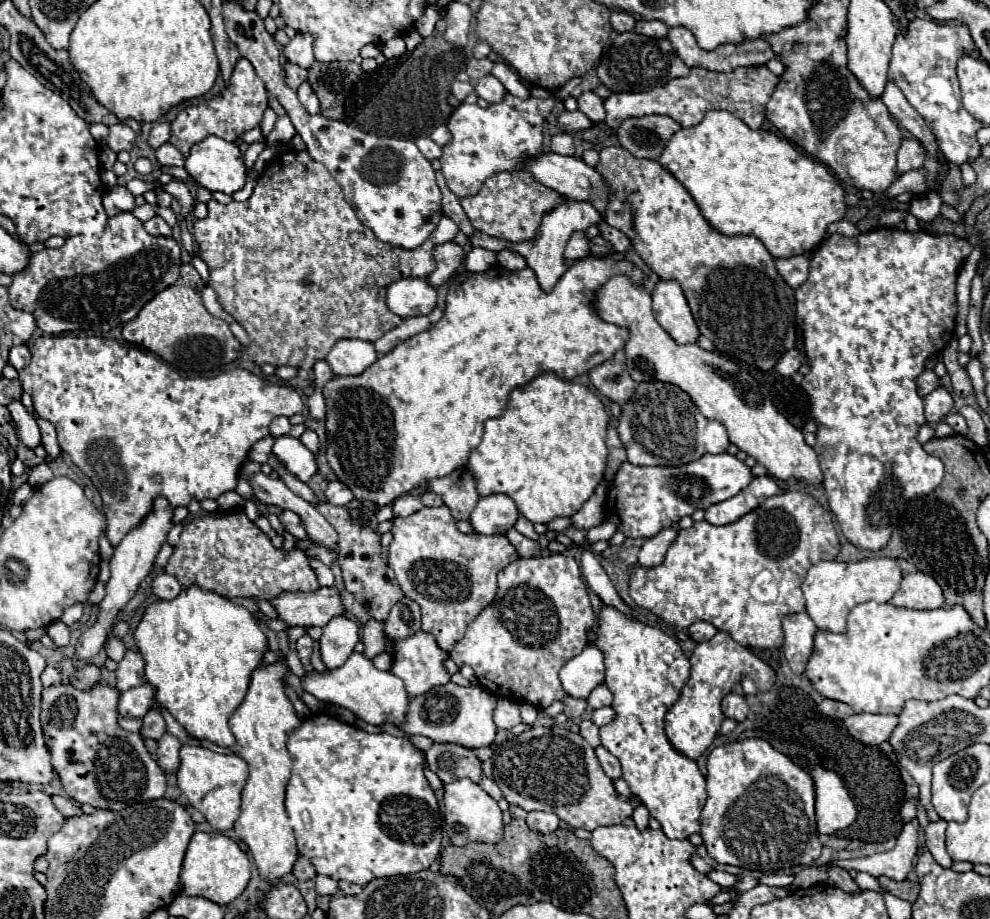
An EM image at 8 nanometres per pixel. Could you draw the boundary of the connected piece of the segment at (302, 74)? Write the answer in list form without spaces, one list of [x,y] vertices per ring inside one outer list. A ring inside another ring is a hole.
[[[287,62],[285,72],[287,72],[287,84],[289,84],[289,88],[293,88],[295,92],[297,92],[297,88],[307,80],[307,70],[303,70],[303,68],[295,66],[295,64],[289,64],[289,62]]]

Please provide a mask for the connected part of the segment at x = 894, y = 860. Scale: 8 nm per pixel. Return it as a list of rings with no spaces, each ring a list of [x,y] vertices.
[[[917,820],[903,826],[903,832],[897,838],[897,846],[889,852],[857,858],[857,860],[835,860],[833,866],[845,870],[869,872],[871,876],[887,876],[891,880],[905,880],[909,870],[913,868],[913,858],[917,852]]]

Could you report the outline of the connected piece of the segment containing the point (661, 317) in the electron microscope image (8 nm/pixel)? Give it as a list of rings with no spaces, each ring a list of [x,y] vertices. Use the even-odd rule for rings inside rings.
[[[667,280],[667,282],[659,282],[653,290],[653,312],[657,322],[661,324],[661,328],[677,342],[677,344],[695,344],[699,338],[699,328],[695,328],[695,320],[691,316],[691,310],[687,306],[687,300],[683,296],[681,286],[675,280]]]

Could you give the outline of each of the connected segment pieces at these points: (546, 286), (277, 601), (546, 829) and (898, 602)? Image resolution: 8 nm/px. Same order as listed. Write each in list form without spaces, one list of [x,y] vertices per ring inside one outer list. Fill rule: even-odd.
[[[563,198],[561,204],[557,204],[557,208],[545,212],[543,220],[541,220],[541,226],[539,226],[539,232],[537,232],[537,238],[529,240],[529,242],[519,242],[519,244],[513,244],[513,242],[505,242],[505,240],[499,240],[499,238],[493,238],[493,236],[487,236],[483,232],[473,232],[469,236],[469,242],[473,246],[479,246],[479,248],[485,248],[485,250],[493,250],[493,252],[499,252],[503,250],[505,246],[519,252],[525,260],[527,260],[527,266],[531,270],[535,270],[537,274],[537,280],[541,284],[541,288],[545,292],[551,292],[553,286],[557,284],[557,280],[563,276],[563,272],[567,270],[567,264],[565,264],[565,258],[563,258],[563,250],[565,250],[565,244],[569,240],[569,236],[575,232],[575,230],[585,230],[589,228],[591,224],[597,224],[601,220],[601,214],[589,204],[589,202],[579,202],[579,200],[569,200],[569,198]]]
[[[319,588],[315,592],[281,592],[271,600],[277,618],[287,626],[325,626],[331,618],[343,614],[343,602],[337,588]]]
[[[529,812],[525,822],[533,832],[539,832],[539,834],[551,834],[559,828],[559,818],[549,812]]]
[[[911,572],[901,580],[899,590],[891,598],[891,604],[903,608],[933,610],[945,604],[945,596],[941,586],[933,580],[933,576],[923,572]]]

